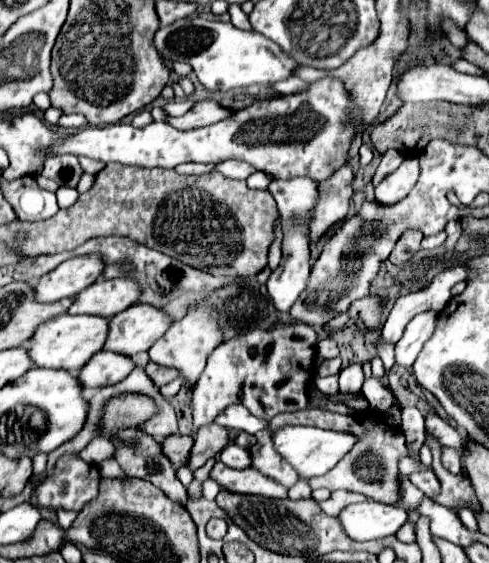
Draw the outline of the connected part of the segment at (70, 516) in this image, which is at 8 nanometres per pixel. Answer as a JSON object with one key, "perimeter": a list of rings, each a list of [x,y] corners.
{"perimeter":[[[58,508],[58,510],[56,510],[58,524],[60,524],[64,530],[72,526],[72,522],[74,522],[76,516],[78,516],[78,512],[74,512],[74,510],[64,510],[64,508]]]}

